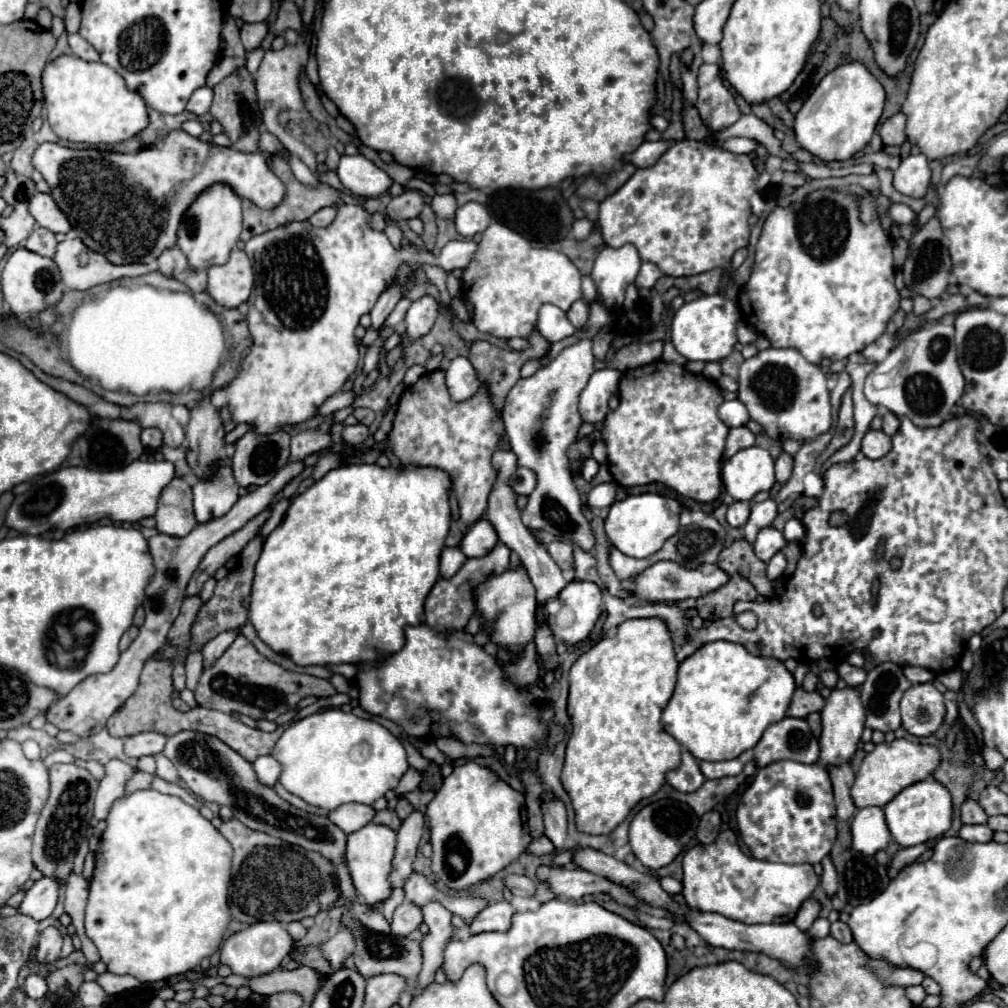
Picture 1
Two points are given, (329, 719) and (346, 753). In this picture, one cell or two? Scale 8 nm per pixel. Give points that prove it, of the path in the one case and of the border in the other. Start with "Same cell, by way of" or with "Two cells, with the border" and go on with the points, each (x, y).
Same cell, by way of (332, 737)

